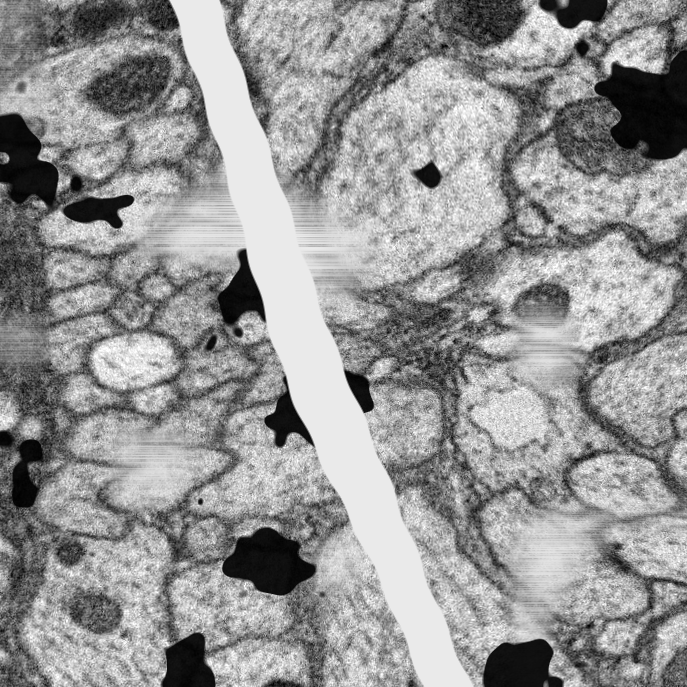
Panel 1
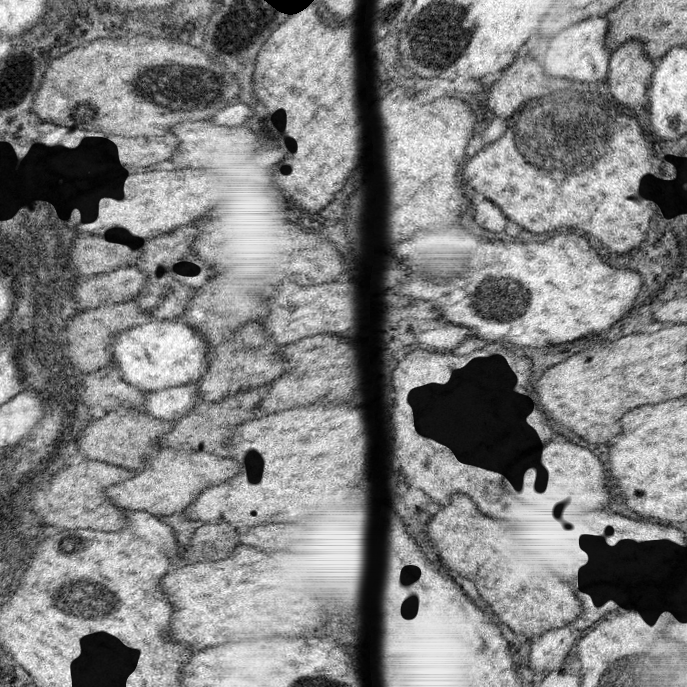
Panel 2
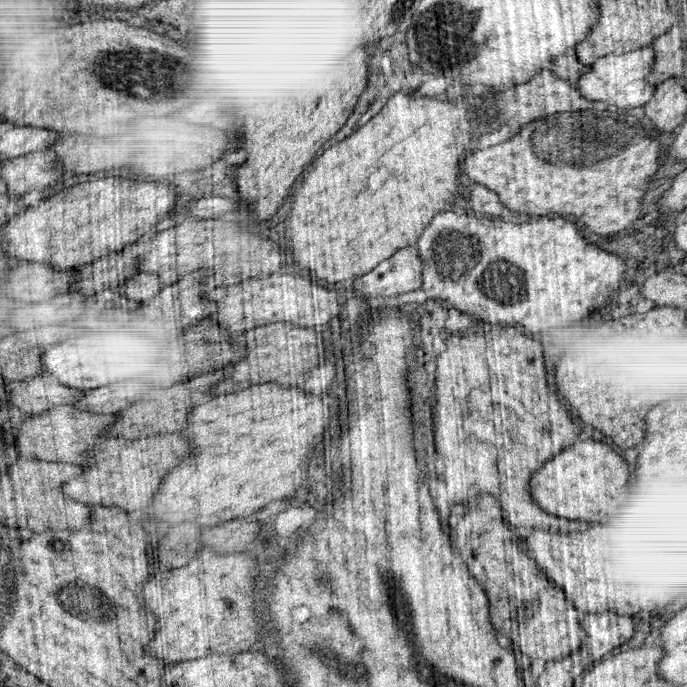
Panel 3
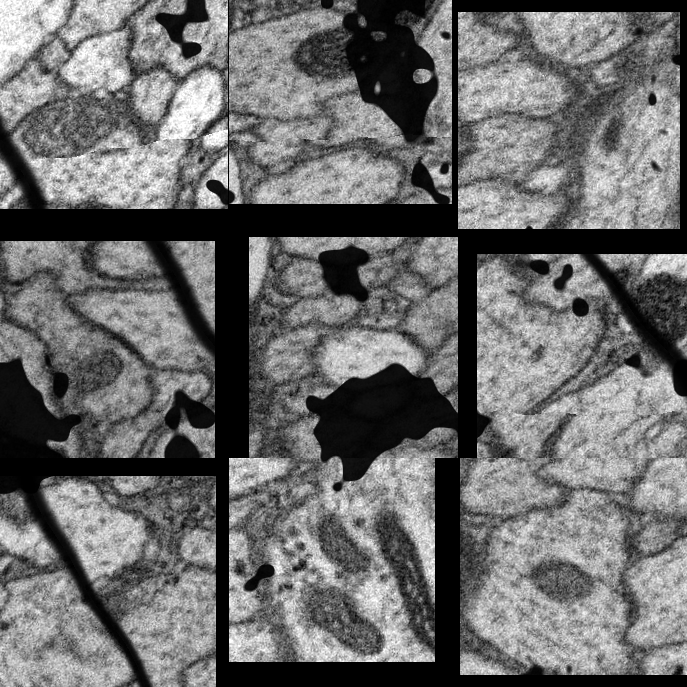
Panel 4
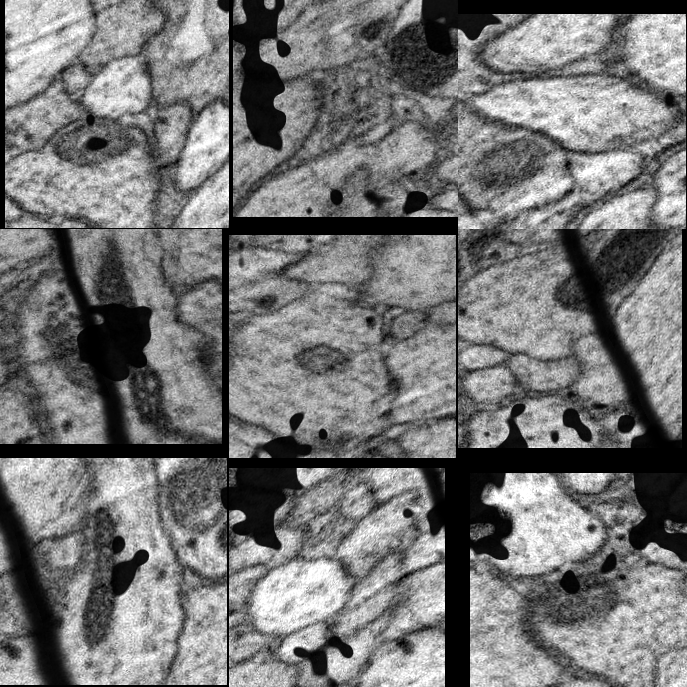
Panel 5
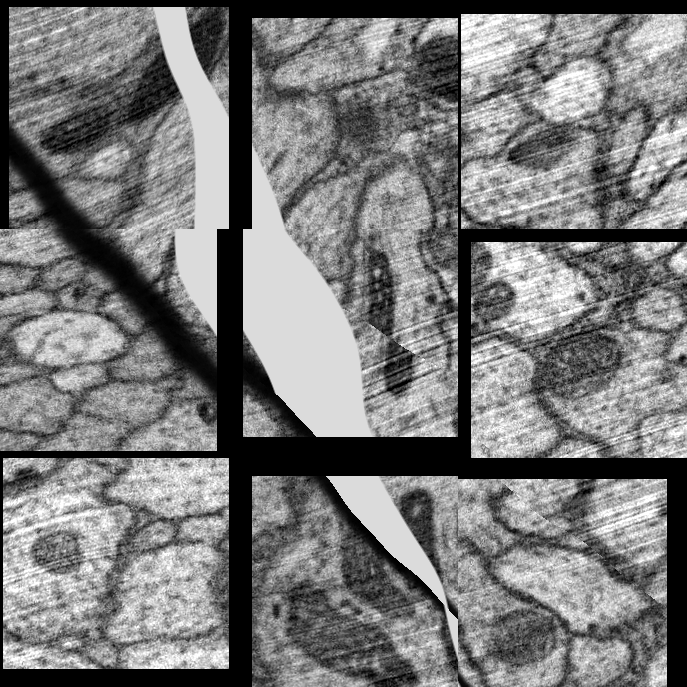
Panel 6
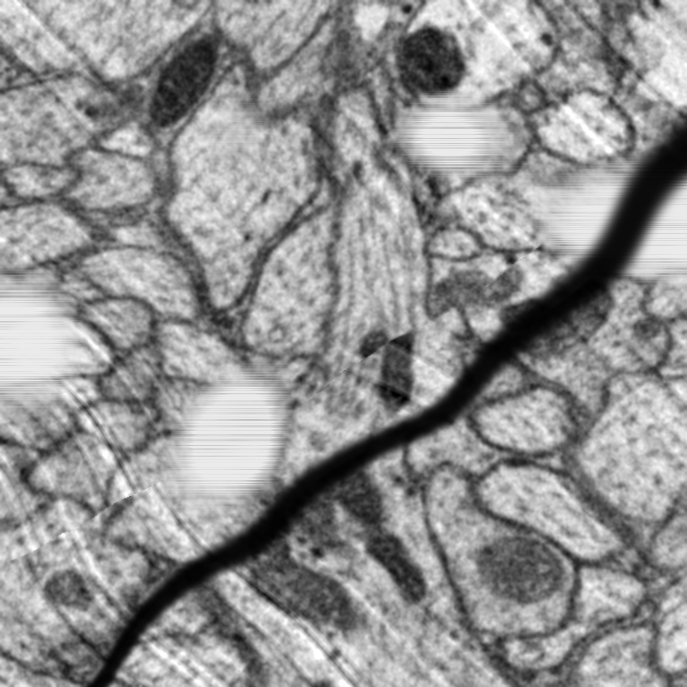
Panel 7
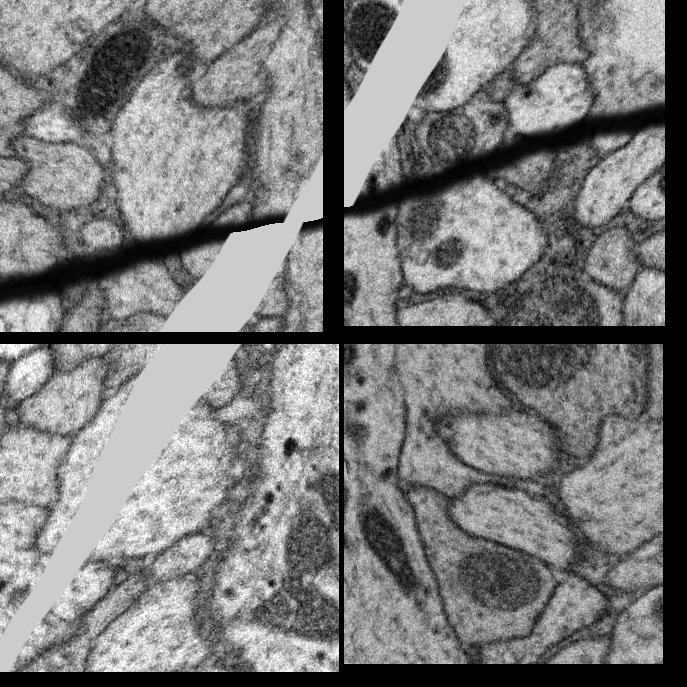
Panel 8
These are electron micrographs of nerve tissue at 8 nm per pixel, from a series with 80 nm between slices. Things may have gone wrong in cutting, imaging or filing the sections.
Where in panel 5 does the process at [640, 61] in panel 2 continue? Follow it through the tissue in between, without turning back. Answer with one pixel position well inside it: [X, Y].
[172, 122]

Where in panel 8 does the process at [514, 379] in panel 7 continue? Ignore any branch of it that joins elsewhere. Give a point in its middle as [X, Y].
[443, 365]

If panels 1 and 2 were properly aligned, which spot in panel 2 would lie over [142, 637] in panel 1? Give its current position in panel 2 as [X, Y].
[146, 627]

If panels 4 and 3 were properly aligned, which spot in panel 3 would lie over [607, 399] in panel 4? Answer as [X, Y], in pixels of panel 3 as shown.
[362, 157]

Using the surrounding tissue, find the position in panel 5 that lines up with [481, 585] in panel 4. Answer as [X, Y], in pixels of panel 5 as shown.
[251, 371]

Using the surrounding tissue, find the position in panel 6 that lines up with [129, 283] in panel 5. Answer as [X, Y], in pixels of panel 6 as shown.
[435, 548]

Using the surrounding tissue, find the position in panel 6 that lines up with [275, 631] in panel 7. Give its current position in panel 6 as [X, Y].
[293, 681]

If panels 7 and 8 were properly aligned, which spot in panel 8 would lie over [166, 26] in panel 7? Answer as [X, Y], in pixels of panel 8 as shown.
[99, 2]

